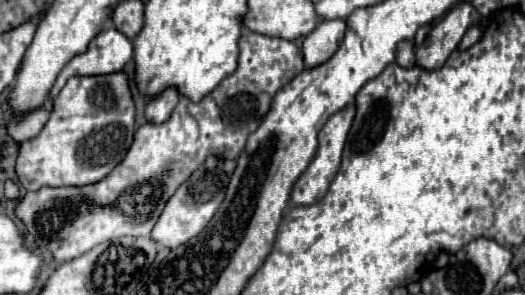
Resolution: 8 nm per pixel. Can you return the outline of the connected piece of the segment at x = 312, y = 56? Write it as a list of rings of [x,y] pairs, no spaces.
[[[334,19],[334,21],[322,21],[310,35],[306,35],[302,45],[304,67],[310,69],[328,61],[340,47],[344,31],[346,23],[342,19]]]

